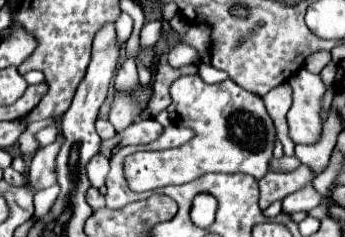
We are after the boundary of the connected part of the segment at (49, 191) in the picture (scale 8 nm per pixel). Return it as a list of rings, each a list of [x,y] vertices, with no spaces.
[[[58,185],[44,189],[44,193],[34,195],[34,217],[42,217],[42,213],[46,213],[46,209],[50,209],[50,205],[56,201],[58,197]]]

